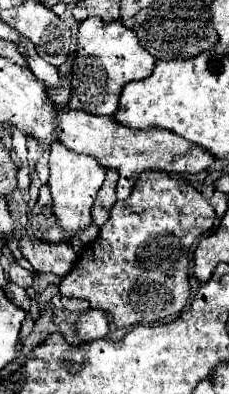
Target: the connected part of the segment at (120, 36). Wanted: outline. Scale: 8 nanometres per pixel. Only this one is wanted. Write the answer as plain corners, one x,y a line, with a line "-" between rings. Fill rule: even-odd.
91,16
79,26
79,46
73,62
71,100
67,108
77,108
93,114
113,116
119,106
121,90
127,82
147,78
155,68
155,58
145,52
137,36
121,24
121,20
105,24
97,16

